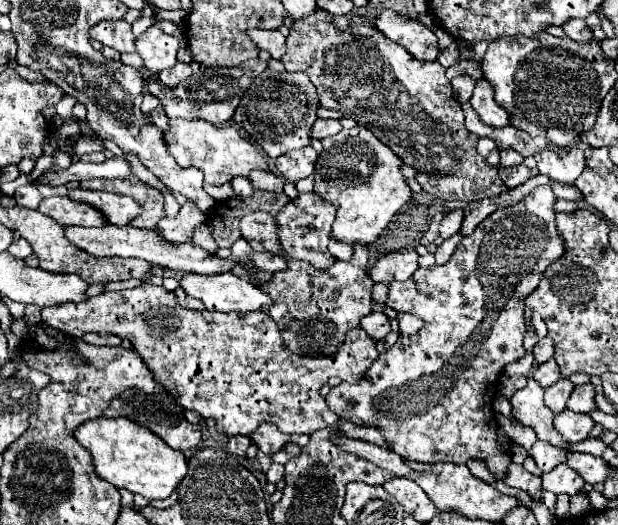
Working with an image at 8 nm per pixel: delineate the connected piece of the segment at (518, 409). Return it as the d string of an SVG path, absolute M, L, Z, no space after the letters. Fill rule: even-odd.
M528 378L528 384L522 390L514 392L510 404L516 420L522 426L530 426L536 432L538 440L564 448L564 452L572 452L568 440L564 440L560 432L556 432L552 424L552 410L548 410L548 406L544 404L544 388L536 384L536 380Z

